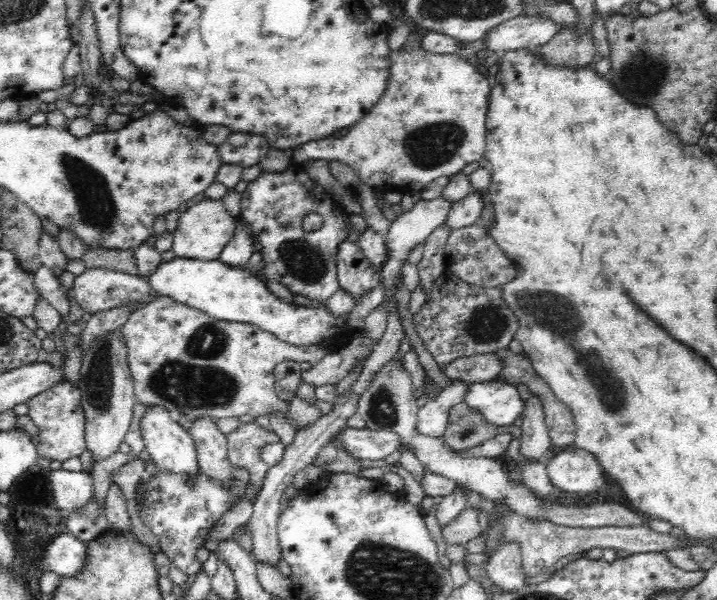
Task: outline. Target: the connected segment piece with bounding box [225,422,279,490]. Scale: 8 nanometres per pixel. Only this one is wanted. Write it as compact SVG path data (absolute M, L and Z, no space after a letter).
M257 422L241 424L225 435L227 455L235 466L246 468L250 473L250 482L260 490L269 466L263 461L261 450L264 445L278 443L278 436L273 431L264 430Z

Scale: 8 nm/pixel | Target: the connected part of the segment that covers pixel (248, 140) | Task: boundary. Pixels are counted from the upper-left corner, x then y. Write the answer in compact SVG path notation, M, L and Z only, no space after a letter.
M242 132L232 133L231 136L218 147L222 164L249 166L260 165L260 160L270 152L272 146L265 137Z

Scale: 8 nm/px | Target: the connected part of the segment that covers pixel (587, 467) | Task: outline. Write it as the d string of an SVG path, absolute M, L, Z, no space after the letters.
M576 446L555 454L545 461L545 467L552 484L578 496L595 493L606 480L598 459L591 452Z

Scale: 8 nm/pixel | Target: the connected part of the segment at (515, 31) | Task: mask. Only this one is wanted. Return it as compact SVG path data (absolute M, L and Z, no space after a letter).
M514 17L496 24L482 36L485 48L492 52L514 48L539 47L558 32L558 25L548 17Z

